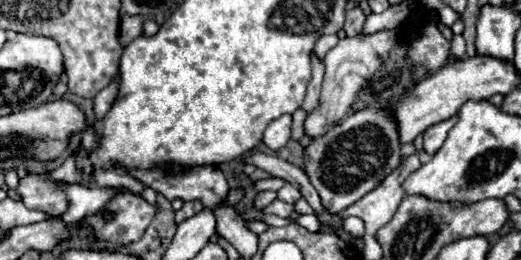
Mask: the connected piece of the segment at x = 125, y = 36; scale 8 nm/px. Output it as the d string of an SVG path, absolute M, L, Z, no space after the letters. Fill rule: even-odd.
M122 17L120 33L118 33L118 43L122 47L134 41L138 35L142 35L142 21L144 17Z

